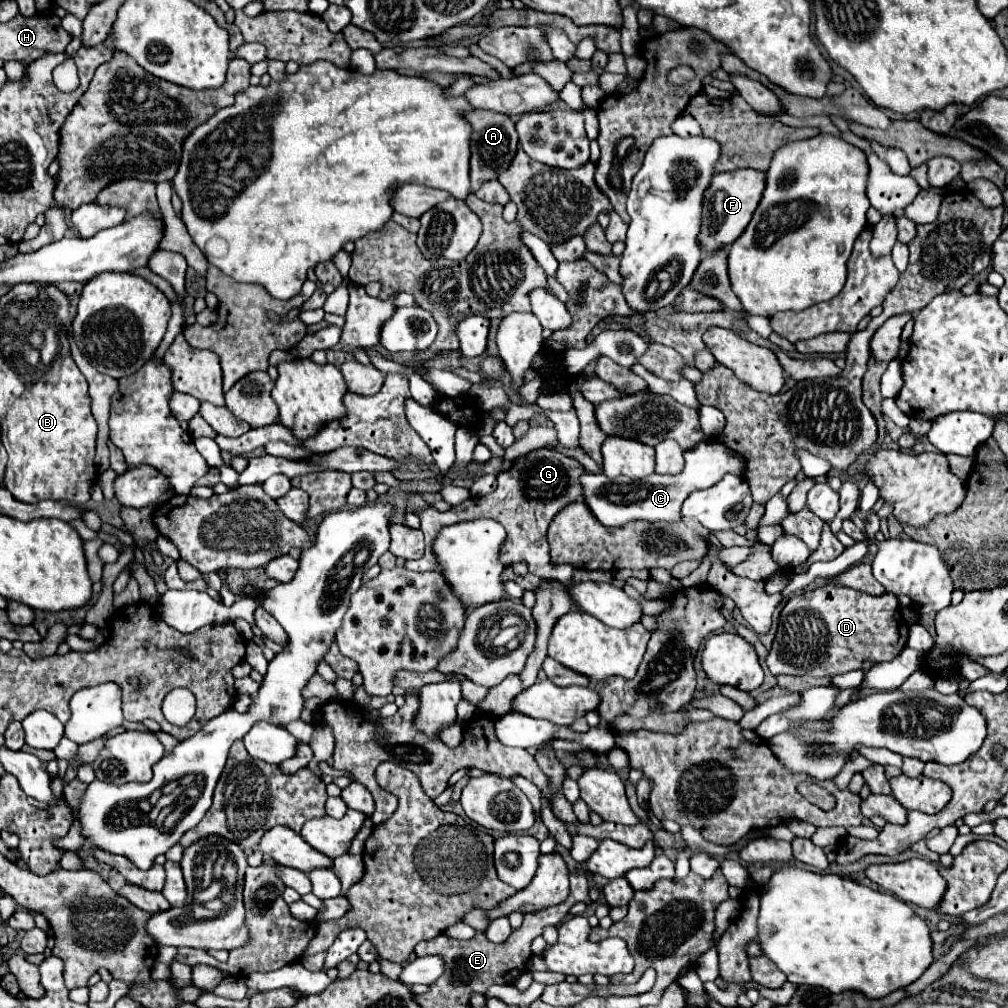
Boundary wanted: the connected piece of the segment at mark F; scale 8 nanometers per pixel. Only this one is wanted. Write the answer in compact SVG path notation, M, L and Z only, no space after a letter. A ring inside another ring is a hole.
M737 169L729 173L717 173L711 187L705 193L705 211L701 227L701 247L705 251L731 245L749 225L765 191L765 173L757 169Z

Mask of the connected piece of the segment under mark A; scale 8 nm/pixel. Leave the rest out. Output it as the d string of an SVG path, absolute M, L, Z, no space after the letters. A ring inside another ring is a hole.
M475 109L467 115L469 123L473 127L473 145L471 145L471 193L475 193L485 181L497 179L499 173L503 173L509 163L513 161L517 153L517 131L511 117L495 113L495 111L481 111Z

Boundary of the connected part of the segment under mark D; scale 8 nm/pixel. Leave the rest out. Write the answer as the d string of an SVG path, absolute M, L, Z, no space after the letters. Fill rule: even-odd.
M823 585L785 603L767 665L773 675L839 675L861 669L865 661L895 659L903 651L905 641L907 623L893 593L873 597L853 589Z

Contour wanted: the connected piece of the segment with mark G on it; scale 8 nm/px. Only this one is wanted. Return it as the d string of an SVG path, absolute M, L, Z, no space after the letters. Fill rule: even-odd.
M553 447L533 449L531 453L519 457L511 469L501 471L497 475L497 489L491 491L489 495L471 497L467 503L451 507L445 512L435 511L433 507L421 511L419 519L421 519L421 531L425 535L425 545L433 547L433 539L445 525L455 525L461 521L475 521L475 519L495 519L507 531L507 537L499 551L499 559L505 561L505 565L525 561L533 575L541 579L557 579L563 584L568 584L575 568L569 564L558 567L551 565L545 533L551 519L563 507L583 497L583 485L579 481L581 475L585 475L585 467L577 459L563 455Z

